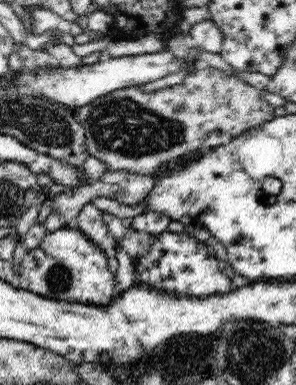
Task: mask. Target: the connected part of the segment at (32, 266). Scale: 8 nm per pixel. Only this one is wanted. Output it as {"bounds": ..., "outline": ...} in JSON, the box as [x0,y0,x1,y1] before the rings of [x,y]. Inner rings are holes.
{"bounds":[16,227,114,306],"outline":[[[63,227],[48,232],[37,248],[28,250],[23,272],[16,279],[16,286],[41,294],[55,301],[79,302],[105,306],[114,298],[114,276],[108,268],[108,257],[81,229]]]}

